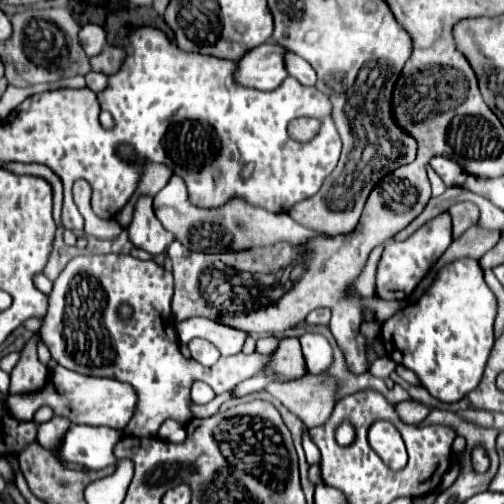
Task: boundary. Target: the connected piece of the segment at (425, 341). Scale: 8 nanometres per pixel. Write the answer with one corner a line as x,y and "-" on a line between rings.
463,258
442,268
437,273
433,286
415,304
405,306
397,316
381,324
381,342
385,346
387,356
395,364
413,370
431,396
435,396
441,402
459,402
469,392
473,392
483,378
493,348
495,318
497,298
483,280
483,270
479,268
479,261

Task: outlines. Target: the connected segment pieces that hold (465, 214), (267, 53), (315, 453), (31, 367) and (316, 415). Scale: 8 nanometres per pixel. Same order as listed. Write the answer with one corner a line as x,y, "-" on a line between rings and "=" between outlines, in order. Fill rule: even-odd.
457,202
449,210
453,222
453,238
459,238
471,224
479,220
479,208
473,202
=
269,40
267,46
257,46
237,64
237,82
265,92
279,88
289,76
285,68
285,54
287,48
273,40
=
303,432
303,450
305,450
305,456
307,456
309,464
319,464
321,454
319,454
319,448
309,438
309,432
=
33,336
23,348
21,362
11,374
9,394
35,394
47,384
49,370
37,358
37,336
=
307,373
303,378
287,382
287,386
269,384
265,390
289,412
293,412
307,428
313,428
321,426
321,422
329,418
335,406
336,392
339,392
339,382
335,376

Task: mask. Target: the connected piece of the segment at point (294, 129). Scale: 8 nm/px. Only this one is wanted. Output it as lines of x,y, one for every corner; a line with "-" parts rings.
297,118
289,124
289,136
293,140
299,140
299,142
305,142
305,140
313,138
317,134
317,130
319,130
319,122
313,122
309,118
303,118
303,120

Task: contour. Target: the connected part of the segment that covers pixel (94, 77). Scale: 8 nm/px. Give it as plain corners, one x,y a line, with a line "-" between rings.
101,72
87,74
87,76
85,76
85,80
87,80
87,88
89,88
89,90
93,90
95,94
99,94
101,90
105,90
105,88
107,88
107,84
109,84
109,78
107,78
105,74
101,74

